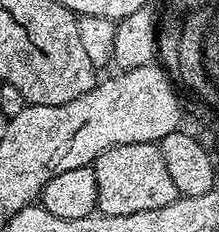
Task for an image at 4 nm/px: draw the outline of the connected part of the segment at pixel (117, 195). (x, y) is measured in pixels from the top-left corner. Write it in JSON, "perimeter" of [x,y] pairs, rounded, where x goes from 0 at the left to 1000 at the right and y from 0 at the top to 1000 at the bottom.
{"perimeter":[[[575,621],[516,629],[457,664],[425,711],[443,767],[447,909],[475,931],[626,922],[662,905],[717,905],[772,888],[822,841],[790,767],[735,681],[721,621]]]}

